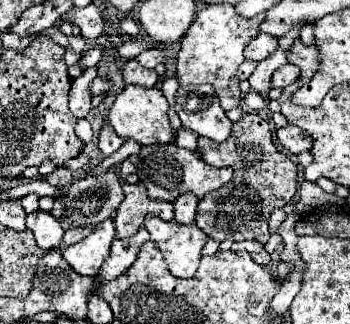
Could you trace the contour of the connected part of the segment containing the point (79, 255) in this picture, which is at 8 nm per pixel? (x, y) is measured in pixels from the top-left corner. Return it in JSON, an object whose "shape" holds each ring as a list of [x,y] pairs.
{"shape":[[[108,218],[94,226],[90,236],[84,240],[68,246],[62,250],[62,256],[68,260],[68,264],[84,276],[96,276],[102,262],[110,254],[112,240],[116,238],[116,226],[114,218]]]}

